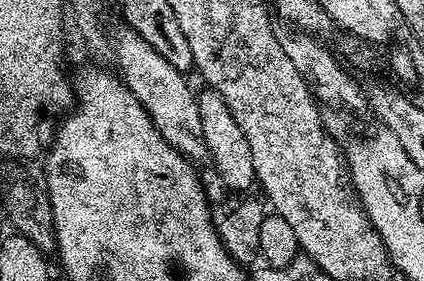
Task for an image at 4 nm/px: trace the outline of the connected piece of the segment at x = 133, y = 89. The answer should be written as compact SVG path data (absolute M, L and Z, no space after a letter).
M117 24L110 30L111 53L116 60L115 69L122 79L124 87L146 108L148 119L156 125L156 130L179 154L183 154L193 164L207 163L209 150L203 140L202 120L199 118L197 91L188 87L185 75L166 61L142 36L131 28Z

